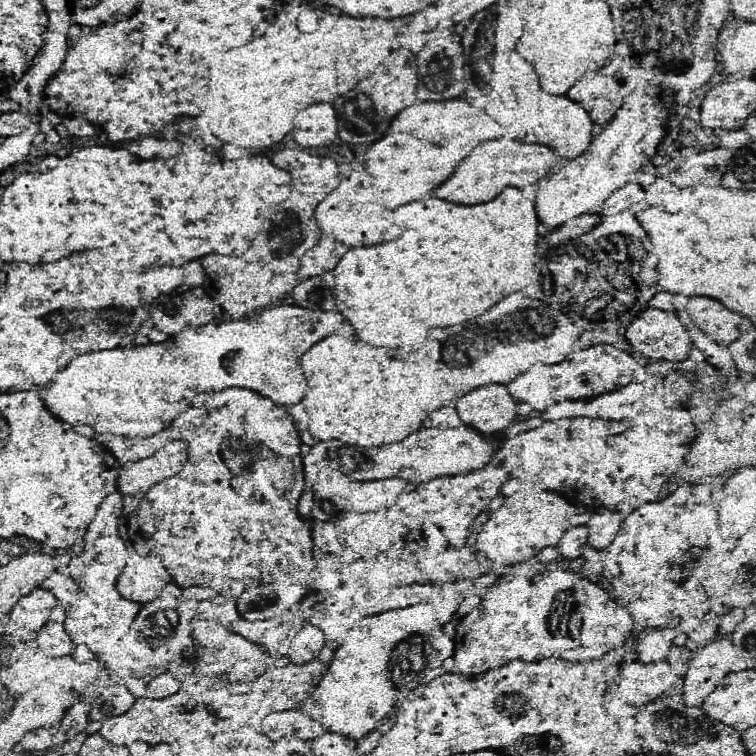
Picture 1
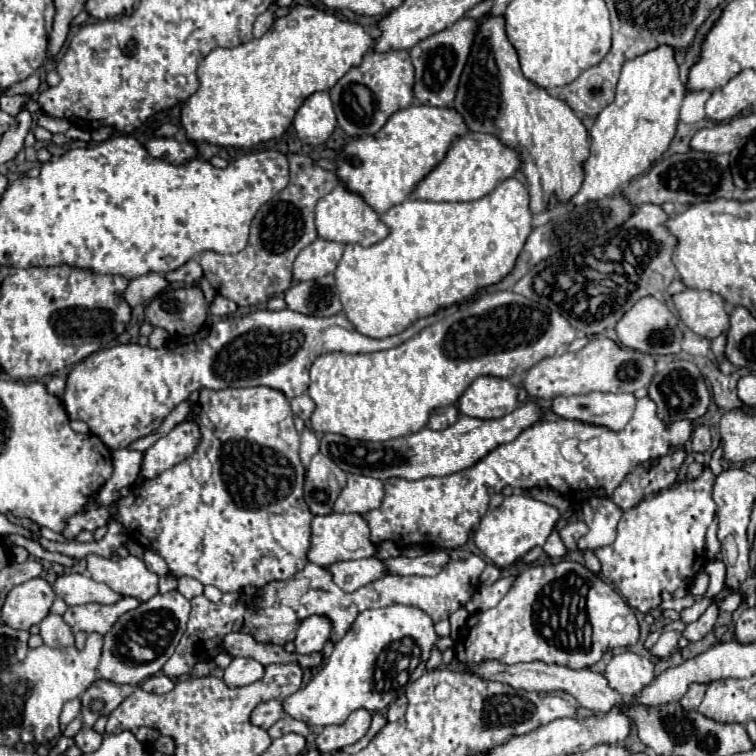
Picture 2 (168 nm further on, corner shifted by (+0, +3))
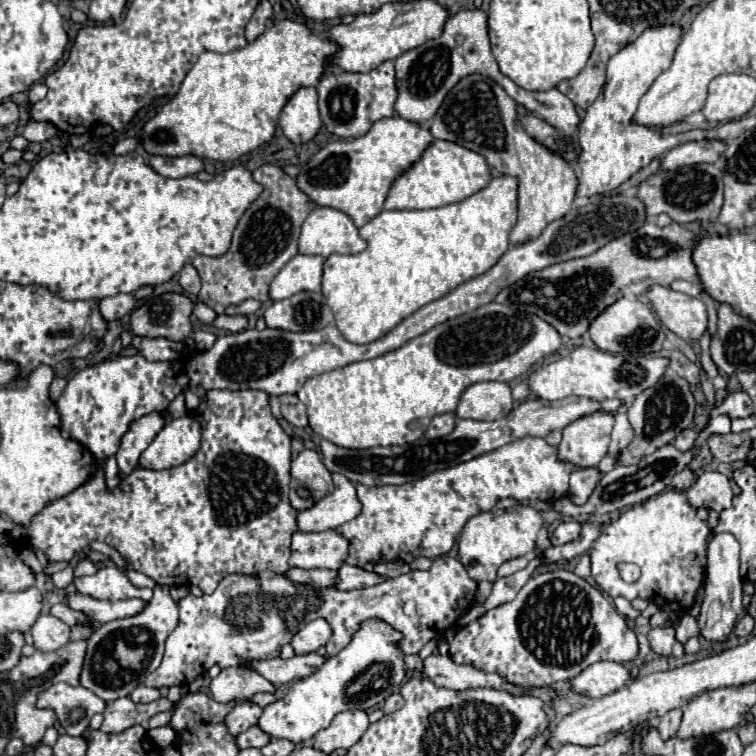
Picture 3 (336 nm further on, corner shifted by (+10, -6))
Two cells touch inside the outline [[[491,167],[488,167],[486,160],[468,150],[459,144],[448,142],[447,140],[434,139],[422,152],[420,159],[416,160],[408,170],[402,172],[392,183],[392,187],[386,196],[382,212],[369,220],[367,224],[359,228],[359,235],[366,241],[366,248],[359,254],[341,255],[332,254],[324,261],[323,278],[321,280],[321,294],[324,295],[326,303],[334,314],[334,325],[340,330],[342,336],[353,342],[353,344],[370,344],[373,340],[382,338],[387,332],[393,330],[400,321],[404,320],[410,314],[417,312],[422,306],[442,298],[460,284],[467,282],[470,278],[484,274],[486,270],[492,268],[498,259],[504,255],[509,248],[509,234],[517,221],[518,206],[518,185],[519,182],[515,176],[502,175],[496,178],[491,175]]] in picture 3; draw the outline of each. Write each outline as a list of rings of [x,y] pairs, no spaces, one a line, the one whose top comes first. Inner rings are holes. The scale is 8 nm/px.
[[[434,139],[420,159],[394,180],[383,210],[423,210],[460,202],[488,185],[492,179],[490,170],[480,154],[447,140]]]
[[[502,175],[496,178],[492,177],[485,188],[482,188],[476,194],[455,202],[454,204],[447,204],[440,206],[440,208],[429,208],[423,210],[382,210],[380,214],[374,216],[372,220],[369,220],[367,224],[359,228],[359,235],[366,241],[366,248],[359,254],[353,255],[341,255],[332,254],[324,261],[323,266],[323,278],[321,280],[321,294],[324,295],[326,303],[334,314],[334,325],[340,330],[342,336],[353,342],[353,344],[370,344],[373,340],[382,338],[387,332],[393,330],[400,321],[404,320],[410,314],[417,312],[422,306],[442,298],[445,294],[448,294],[460,284],[467,282],[470,278],[480,276],[484,274],[486,270],[492,268],[492,265],[496,264],[498,259],[504,255],[504,252],[509,248],[509,234],[513,226],[517,221],[517,206],[518,206],[518,185],[519,182],[515,176]]]

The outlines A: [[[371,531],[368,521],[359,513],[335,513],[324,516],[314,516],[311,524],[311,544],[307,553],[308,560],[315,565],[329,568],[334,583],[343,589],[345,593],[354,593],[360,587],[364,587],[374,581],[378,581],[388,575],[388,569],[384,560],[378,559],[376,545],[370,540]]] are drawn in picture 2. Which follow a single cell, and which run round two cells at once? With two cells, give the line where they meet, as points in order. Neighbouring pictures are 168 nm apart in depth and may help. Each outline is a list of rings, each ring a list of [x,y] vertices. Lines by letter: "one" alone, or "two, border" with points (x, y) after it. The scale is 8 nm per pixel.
A: two, border (374, 557), (338, 561), (328, 567)

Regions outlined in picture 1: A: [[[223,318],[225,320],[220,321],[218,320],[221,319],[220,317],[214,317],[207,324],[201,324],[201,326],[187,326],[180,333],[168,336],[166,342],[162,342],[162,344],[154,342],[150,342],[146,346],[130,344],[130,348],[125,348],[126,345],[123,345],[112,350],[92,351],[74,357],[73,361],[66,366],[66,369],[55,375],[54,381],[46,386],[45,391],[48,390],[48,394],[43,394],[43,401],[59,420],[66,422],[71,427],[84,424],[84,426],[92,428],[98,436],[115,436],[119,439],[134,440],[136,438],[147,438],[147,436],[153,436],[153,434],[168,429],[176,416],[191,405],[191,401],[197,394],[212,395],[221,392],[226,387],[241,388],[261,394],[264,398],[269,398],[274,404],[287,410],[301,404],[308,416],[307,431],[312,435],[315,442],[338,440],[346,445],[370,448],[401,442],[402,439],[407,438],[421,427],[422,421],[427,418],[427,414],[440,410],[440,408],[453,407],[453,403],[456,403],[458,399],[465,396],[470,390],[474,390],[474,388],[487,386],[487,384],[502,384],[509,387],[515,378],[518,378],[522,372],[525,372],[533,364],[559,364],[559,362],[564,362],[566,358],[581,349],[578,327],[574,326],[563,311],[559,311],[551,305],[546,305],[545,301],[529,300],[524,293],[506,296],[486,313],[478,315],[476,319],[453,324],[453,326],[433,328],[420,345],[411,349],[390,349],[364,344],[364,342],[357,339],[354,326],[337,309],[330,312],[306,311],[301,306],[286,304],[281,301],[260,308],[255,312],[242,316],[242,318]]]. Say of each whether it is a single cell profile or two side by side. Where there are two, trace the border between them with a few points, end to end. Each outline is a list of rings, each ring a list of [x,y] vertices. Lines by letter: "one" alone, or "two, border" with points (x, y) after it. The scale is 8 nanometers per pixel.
A: two, border (357, 340), (330, 335), (318, 341), (302, 357), (302, 369), (308, 388), (301, 403)

